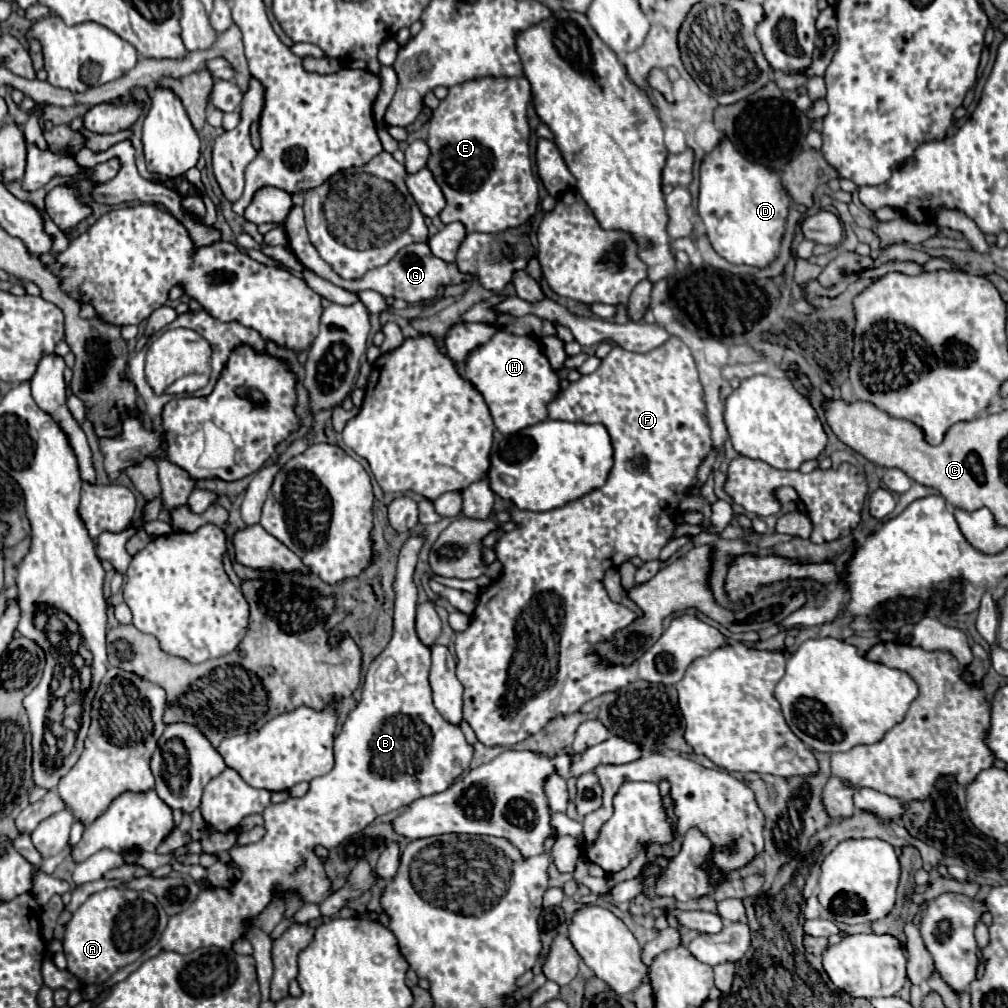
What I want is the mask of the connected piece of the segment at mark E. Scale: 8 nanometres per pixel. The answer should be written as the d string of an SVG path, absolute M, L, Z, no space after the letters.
M480 78L452 86L448 96L434 110L428 130L428 146L432 156L428 168L446 196L446 206L440 212L444 224L462 222L468 232L496 234L508 228L524 226L538 210L538 186L530 164L530 126L528 102L532 100L530 82L520 78Z

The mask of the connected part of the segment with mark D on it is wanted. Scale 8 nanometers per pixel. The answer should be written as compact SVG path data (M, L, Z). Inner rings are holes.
M728 138L704 156L700 166L700 196L698 196L698 214L706 226L706 236L712 248L732 264L748 264L756 268L766 268L772 264L780 252L780 242L786 232L790 198L780 182L780 174L768 166L748 162Z

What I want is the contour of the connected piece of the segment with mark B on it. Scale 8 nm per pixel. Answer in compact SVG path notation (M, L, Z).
M412 534L410 538L406 538L404 540L404 544L402 544L402 548L400 548L400 556L398 556L398 564L396 564L396 574L394 574L394 594L396 594L396 612L394 612L394 636L392 636L392 640L390 640L390 644L386 646L386 650L372 662L372 666L370 666L370 670L368 670L368 674L366 674L366 680L364 680L364 686L362 686L362 700L358 702L358 706L348 714L348 718L346 718L346 722L344 722L344 728L342 728L342 732L336 736L336 740L334 740L334 760L336 760L336 764L334 764L334 768L328 772L328 774L324 774L324 776L320 776L320 778L314 778L312 782L310 782L310 790L308 790L308 794L306 796L302 796L302 798L288 798L286 802L282 802L282 804L270 804L266 810L264 810L264 826L266 826L266 836L260 840L260 842L254 842L254 844L246 844L246 846L232 846L230 850L228 850L228 854L230 854L230 858L232 858L232 862L234 864L238 864L240 866L240 870L242 870L242 878L240 880L236 880L236 882L232 882L232 888L230 890L224 890L224 888L206 888L206 890L202 890L200 892L200 896L192 902L192 906L188 908L188 910L184 910L184 912L180 912L180 914L176 914L176 916L172 916L170 918L170 922L168 922L168 926L166 926L166 930L164 930L164 934L162 934L162 938L160 938L160 942L152 948L152 950L146 950L136 962L132 962L132 964L128 964L128 966L124 966L122 970L118 970L110 980L106 980L106 988L110 988L110 986L114 986L116 982L120 982L120 980L124 980L128 974L132 974L142 962L146 962L148 958L152 958L152 956L156 956L156 954L160 954L160 952L164 952L164 950L172 950L172 952L178 952L178 954L190 954L192 950L198 950L198 948L202 948L202 946L218 946L218 948L230 948L244 932L246 932L246 926L252 922L252 918L254 916L258 916L266 906L268 906L268 902L272 900L272 890L278 890L278 892L286 892L286 890L298 890L308 902L316 902L316 904L320 904L328 894L330 894L330 880L328 880L328 876L326 876L326 872L324 872L324 866L320 864L320 860L318 860L318 856L314 854L314 846L316 844L322 844L324 848L328 848L328 850L332 850L332 848L336 848L336 846L340 846L344 840L348 840L352 834L358 834L360 830L364 830L376 816L382 816L382 814L386 814L386 812L392 812L392 810L398 810L398 808L402 808L402 806L408 806L410 802L414 802L416 798L422 798L422 796L430 796L430 794L436 794L436 792L442 792L442 790L446 790L464 770L468 770L468 766L470 766L470 760L472 760L472 746L464 740L464 734L462 734L462 730L458 728L458 726L452 726L452 724L448 724L442 716L440 716L440 712L434 708L434 704L432 704L432 690L430 690L430 684L428 684L428 670L430 670L430 648L428 646L424 646L422 642L420 642L420 638L416 636L416 630L414 630L414 620L416 620L416 598L418 598L418 590L416 590L416 584L414 584L414 568L416 568L416 562L418 562L418 554L420 554L420 550L422 550L422 546L424 546L424 536L418 536L418 534Z

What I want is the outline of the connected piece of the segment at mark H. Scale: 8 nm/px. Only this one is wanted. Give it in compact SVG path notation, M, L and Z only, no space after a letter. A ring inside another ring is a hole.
M500 328L486 344L468 354L464 362L464 376L482 394L486 406L490 408L494 426L502 434L516 434L526 426L546 420L546 404L556 398L560 388L558 374L550 368L550 362L542 350L542 342L538 338L504 334Z

